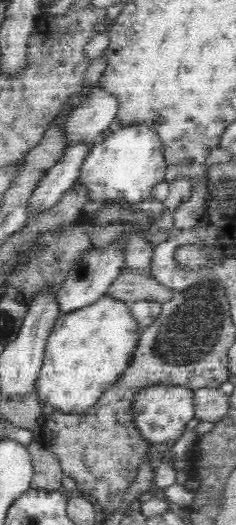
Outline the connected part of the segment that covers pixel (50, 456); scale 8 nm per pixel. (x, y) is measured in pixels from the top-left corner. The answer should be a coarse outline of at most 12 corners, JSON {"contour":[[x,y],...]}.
{"contour":[[39,441],[26,447],[33,461],[30,488],[59,490],[59,459]]}

